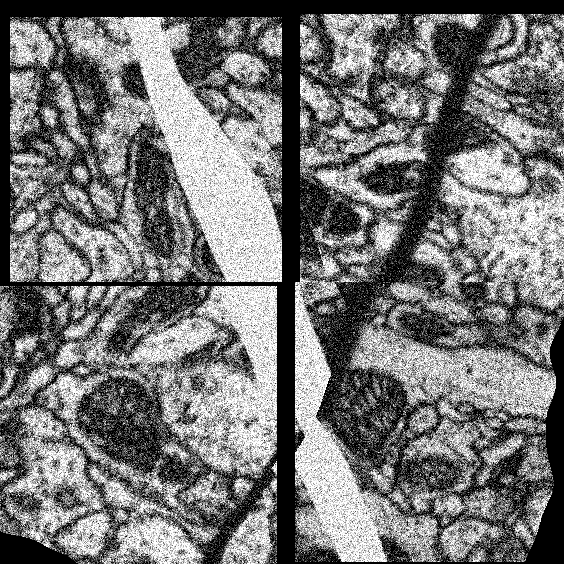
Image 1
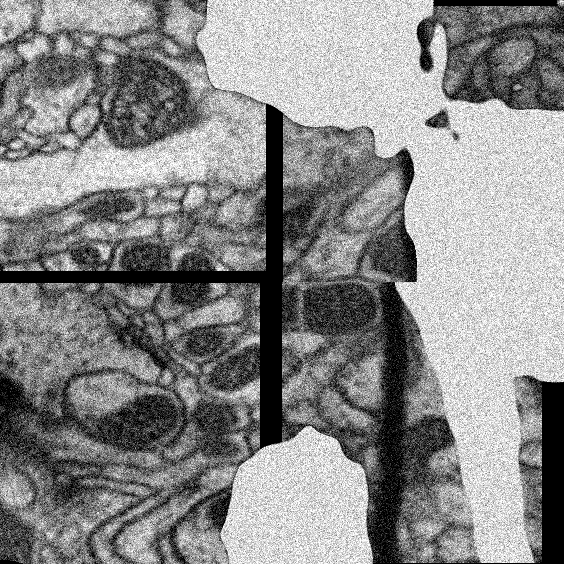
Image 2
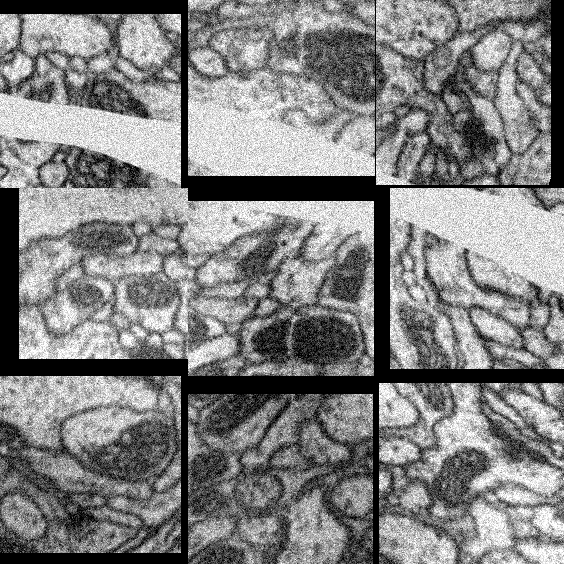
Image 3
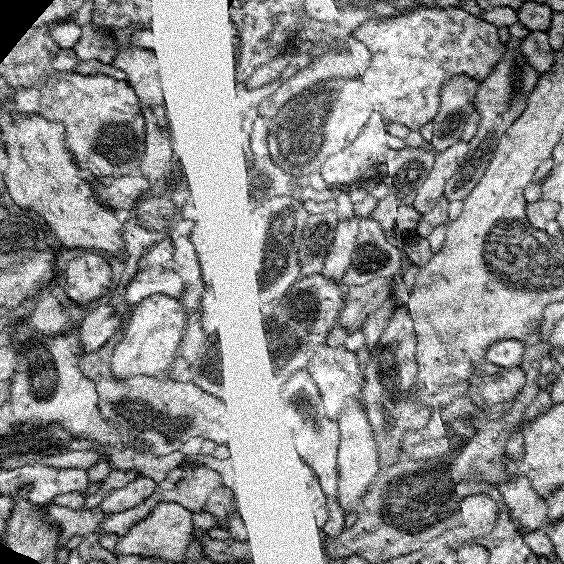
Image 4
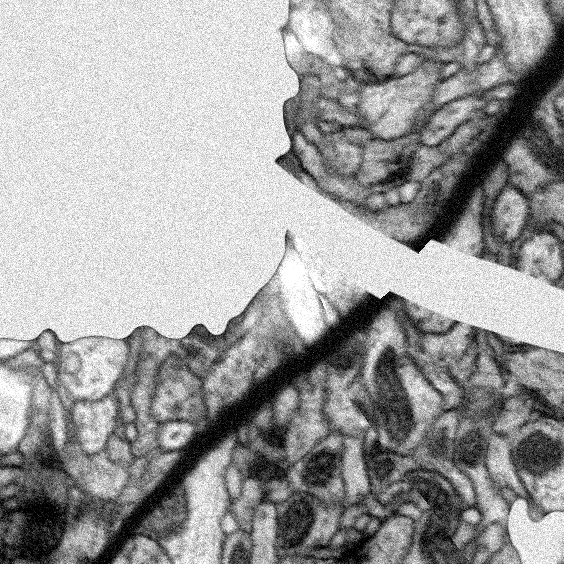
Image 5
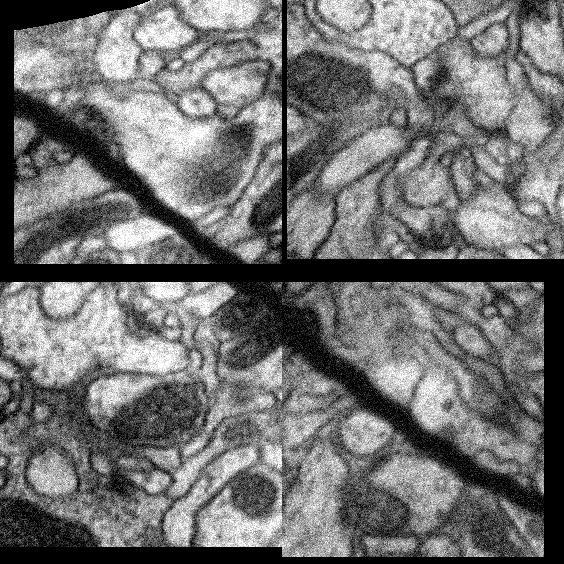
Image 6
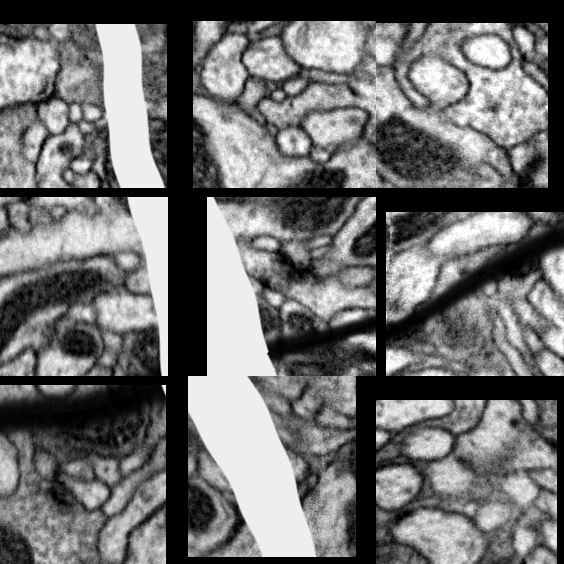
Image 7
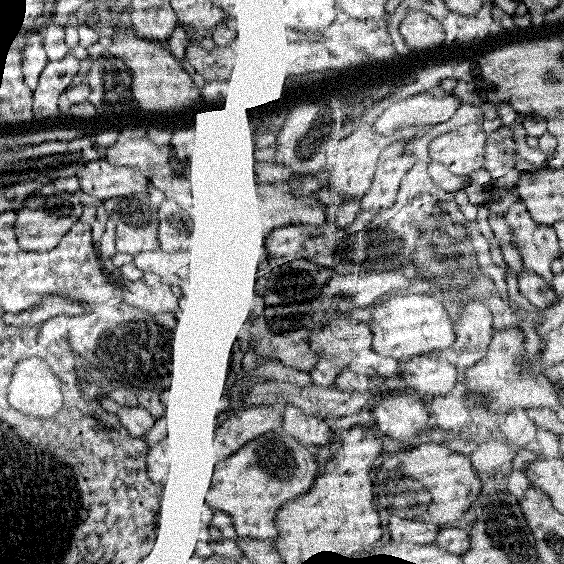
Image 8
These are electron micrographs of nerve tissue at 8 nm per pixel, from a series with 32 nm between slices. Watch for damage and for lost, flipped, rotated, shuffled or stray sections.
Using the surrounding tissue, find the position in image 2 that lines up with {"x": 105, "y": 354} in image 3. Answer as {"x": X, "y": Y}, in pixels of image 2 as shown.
{"x": 90, "y": 324}

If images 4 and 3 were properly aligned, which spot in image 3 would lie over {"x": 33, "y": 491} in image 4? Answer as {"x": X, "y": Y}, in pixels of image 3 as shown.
{"x": 547, "y": 415}

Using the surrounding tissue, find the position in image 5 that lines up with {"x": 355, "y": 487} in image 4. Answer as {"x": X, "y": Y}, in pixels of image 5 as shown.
{"x": 289, "y": 273}

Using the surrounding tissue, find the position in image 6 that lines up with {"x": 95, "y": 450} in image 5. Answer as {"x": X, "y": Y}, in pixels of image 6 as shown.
{"x": 142, "y": 42}

